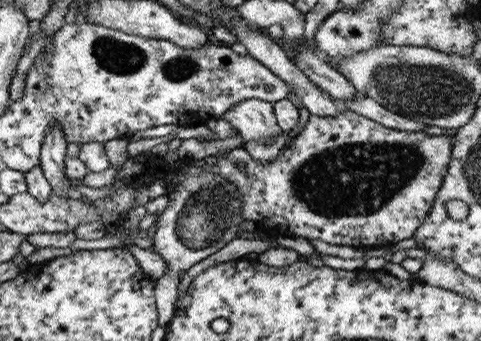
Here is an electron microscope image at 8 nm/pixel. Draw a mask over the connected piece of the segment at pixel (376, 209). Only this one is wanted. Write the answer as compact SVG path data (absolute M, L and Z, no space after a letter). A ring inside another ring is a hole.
M343 109L339 115L331 117L309 115L301 131L290 139L289 144L280 150L271 163L265 165L253 161L240 145L218 157L202 160L178 158L171 165L163 157L145 154L144 173L147 182L149 178L161 179L169 190L175 186L173 183L182 181L178 171L183 165L188 175L218 175L221 179L228 179L237 188L243 219L259 223L262 221L269 231L279 227L279 231L289 237L294 235L305 240L321 239L331 245L350 245L366 250L368 247L390 247L401 239L409 239L423 223L449 164L452 150L450 140L446 135L389 129ZM239 163L243 163L242 169L237 168Z

